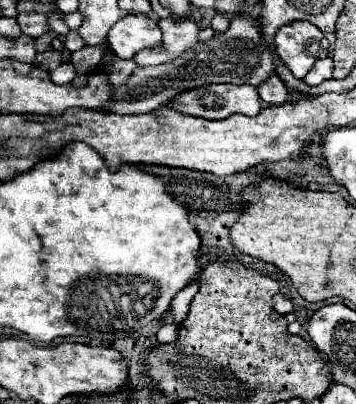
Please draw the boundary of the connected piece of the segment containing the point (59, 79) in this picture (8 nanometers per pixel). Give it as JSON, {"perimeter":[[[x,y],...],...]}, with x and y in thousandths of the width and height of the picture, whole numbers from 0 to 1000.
{"perimeter":[[[185,156],[180,161],[171,161],[177,166],[169,166],[160,176],[146,176],[143,196],[157,210],[180,210],[180,205],[197,205],[208,191],[216,188],[216,178],[208,168],[208,163],[197,156],[188,171]]]}

